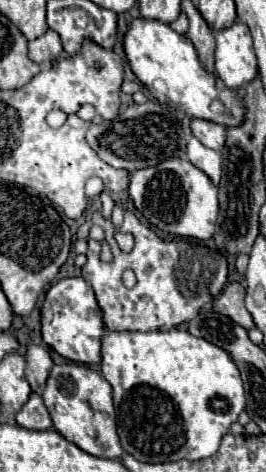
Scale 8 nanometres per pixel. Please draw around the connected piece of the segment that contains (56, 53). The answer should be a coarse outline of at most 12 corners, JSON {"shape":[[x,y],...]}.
{"shape":[[51,28],[29,42],[29,58],[49,66],[61,56],[61,38]]}

